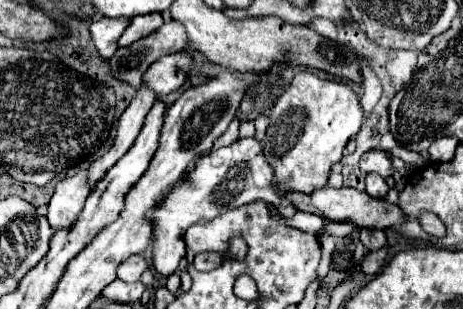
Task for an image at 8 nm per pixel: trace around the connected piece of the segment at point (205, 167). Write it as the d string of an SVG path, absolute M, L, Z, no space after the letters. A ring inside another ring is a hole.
M240 139L228 147L210 151L208 155L196 161L196 167L188 173L188 179L176 183L164 195L164 199L156 207L152 207L150 213L146 213L146 219L152 225L154 241L152 269L164 277L172 275L178 269L180 259L186 255L184 235L194 223L202 219L214 219L214 215L220 215L230 207L242 207L254 201L278 205L280 199L282 195L274 191L272 167L266 163L262 147L256 139Z

